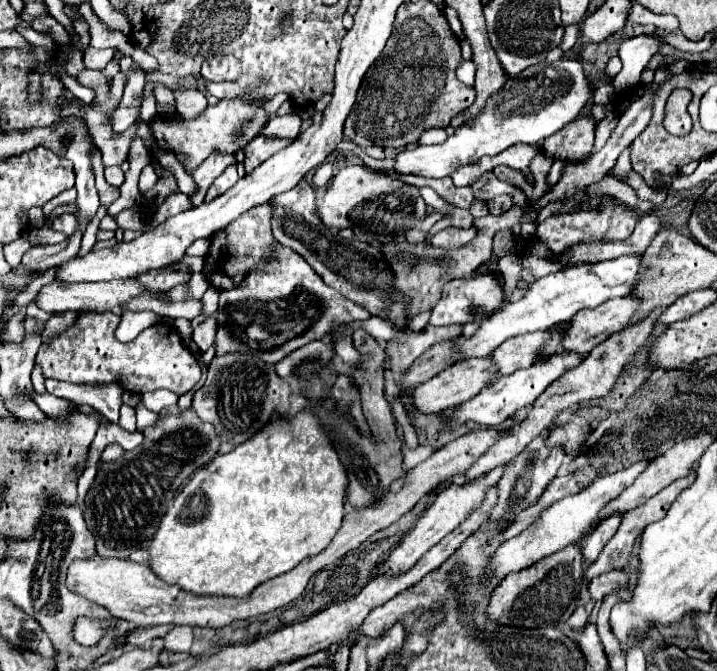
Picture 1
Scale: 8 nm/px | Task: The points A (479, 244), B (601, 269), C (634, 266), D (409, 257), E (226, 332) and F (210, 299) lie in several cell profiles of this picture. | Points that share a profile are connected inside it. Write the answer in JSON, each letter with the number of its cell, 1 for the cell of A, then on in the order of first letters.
{"A":1,"B":2,"C":2,"D":1,"E":3,"F":4}

